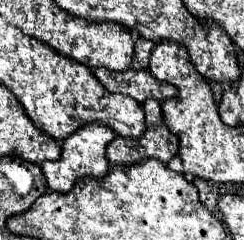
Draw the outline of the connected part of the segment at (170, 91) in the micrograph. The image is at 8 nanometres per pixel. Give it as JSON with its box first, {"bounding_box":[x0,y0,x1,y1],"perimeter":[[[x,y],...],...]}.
{"bounding_box":[95,68,177,104],"perimeter":[[[97,68],[95,76],[99,82],[109,90],[109,92],[119,92],[135,98],[139,104],[145,102],[147,98],[155,98],[159,102],[173,98],[177,94],[175,86],[169,86],[167,82],[159,82],[157,78],[151,76],[149,70],[107,70],[107,68]]]}

